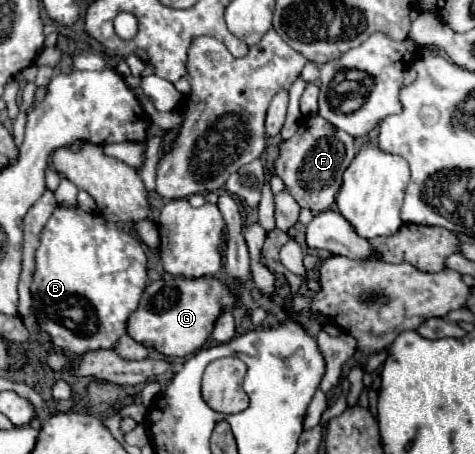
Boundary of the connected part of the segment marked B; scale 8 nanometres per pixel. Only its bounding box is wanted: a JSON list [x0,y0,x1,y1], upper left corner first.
[30,208,148,356]

